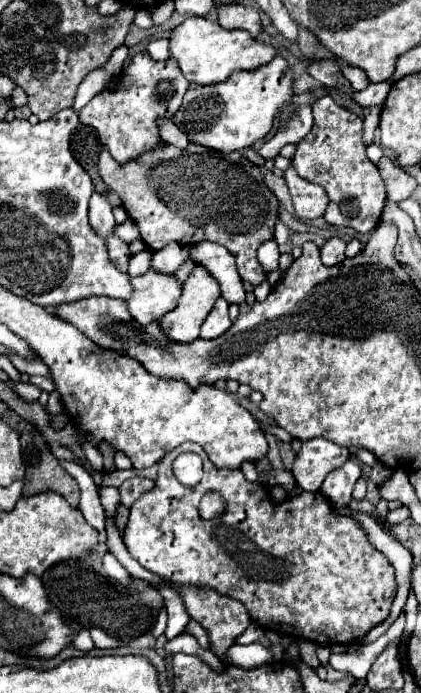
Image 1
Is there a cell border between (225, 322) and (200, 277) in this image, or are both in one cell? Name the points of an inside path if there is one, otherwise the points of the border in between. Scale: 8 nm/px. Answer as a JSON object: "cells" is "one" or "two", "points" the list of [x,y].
{"cells":"two","points":[[200,338],[201,325],[213,310],[217,299],[222,298]]}

